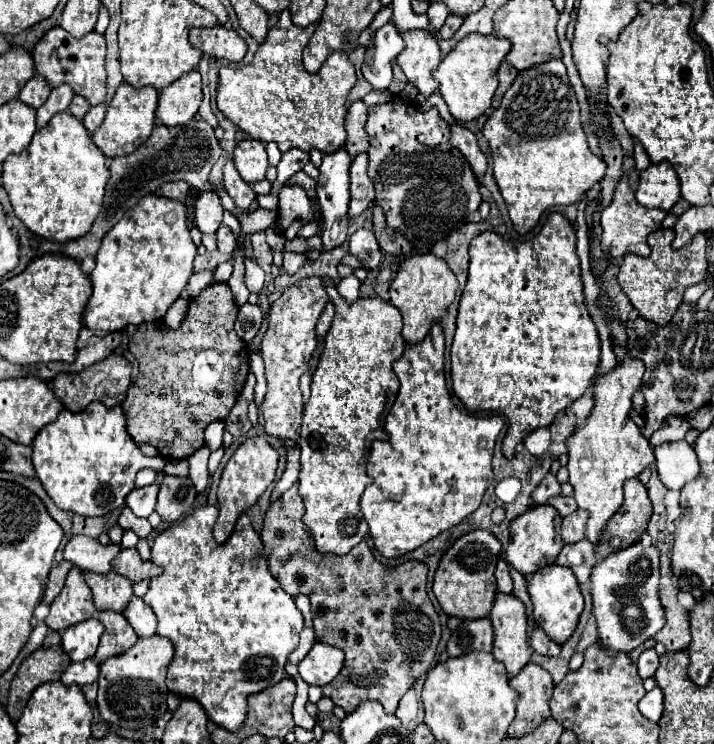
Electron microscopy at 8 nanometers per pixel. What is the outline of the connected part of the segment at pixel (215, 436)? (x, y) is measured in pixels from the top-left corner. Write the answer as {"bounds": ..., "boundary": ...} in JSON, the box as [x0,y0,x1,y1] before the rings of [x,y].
{"bounds":[206,423,224,451],"boundary":[[[210,423],[208,431],[206,431],[206,445],[210,451],[216,451],[218,447],[222,447],[222,431],[224,431],[224,423]]]}

